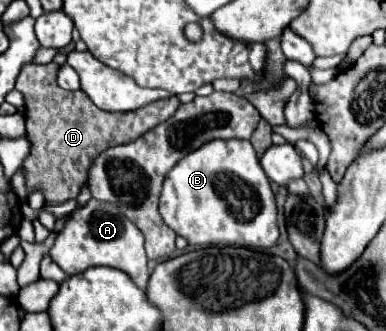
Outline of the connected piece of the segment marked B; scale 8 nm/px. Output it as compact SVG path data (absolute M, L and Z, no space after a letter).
M215 139L185 155L163 183L159 213L191 247L233 245L261 251L279 241L271 181L261 169L253 145L245 139Z

